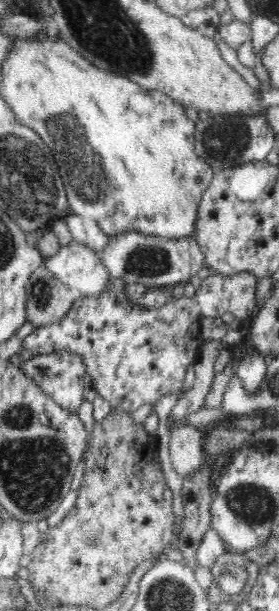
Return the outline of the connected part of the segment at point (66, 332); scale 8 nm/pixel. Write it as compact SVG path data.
M218 273L210 274L202 281L201 287L192 297L175 298L160 308L142 308L135 301L128 301L124 295L127 285L122 279L110 280L109 286L98 296L80 297L74 302L63 317L49 325L35 327L23 339L23 347L32 350L34 354L52 354L54 352L71 352L77 354L85 366L85 373L90 374L93 387L111 408L121 410L131 415L142 404L156 404L162 396L178 392L182 388L188 364L194 363L199 354L204 339L200 335L200 320L218 318L224 312L232 312L236 324L247 317L252 317L260 303L256 301L256 284L259 280L254 274L232 274L224 276Z

